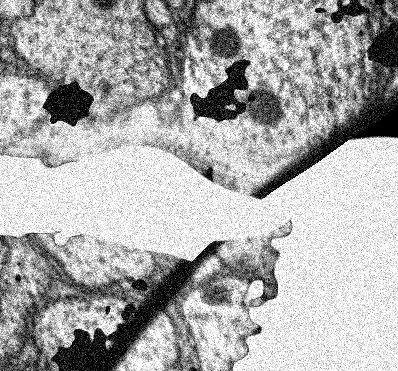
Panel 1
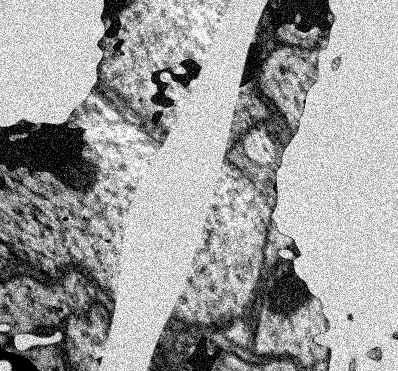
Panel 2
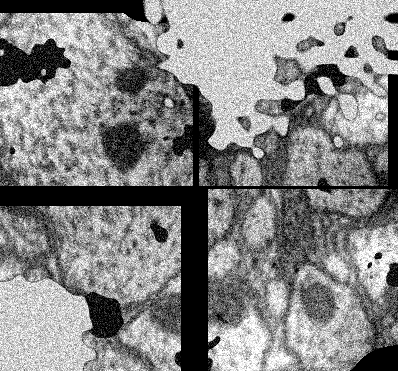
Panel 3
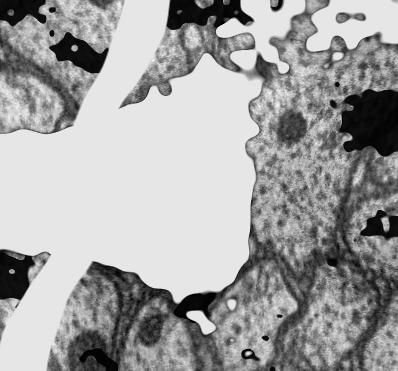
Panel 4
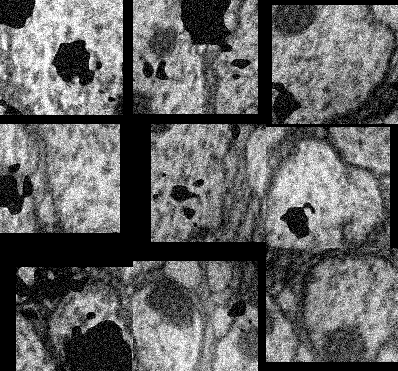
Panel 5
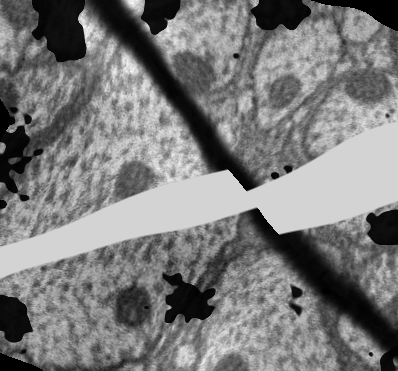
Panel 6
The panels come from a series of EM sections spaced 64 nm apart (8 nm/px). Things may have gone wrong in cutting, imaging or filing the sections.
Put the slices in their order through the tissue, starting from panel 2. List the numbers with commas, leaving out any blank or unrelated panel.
2, 3, 5, 6, 1, 4

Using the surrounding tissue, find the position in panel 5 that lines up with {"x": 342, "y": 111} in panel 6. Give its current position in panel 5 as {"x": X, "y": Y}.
{"x": 329, "y": 305}

